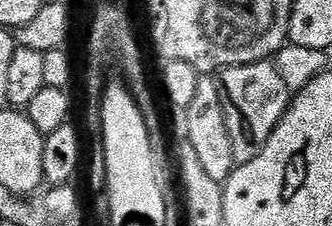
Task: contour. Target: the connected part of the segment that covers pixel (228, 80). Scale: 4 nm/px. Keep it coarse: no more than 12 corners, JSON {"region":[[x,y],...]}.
{"region":[[270,60],[221,71],[237,165],[256,160],[290,107]]}

